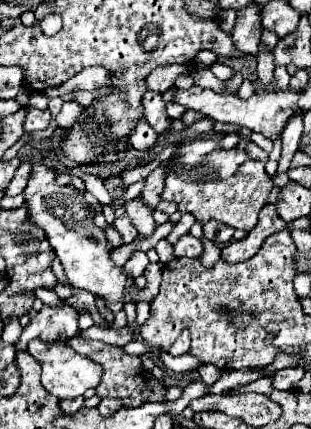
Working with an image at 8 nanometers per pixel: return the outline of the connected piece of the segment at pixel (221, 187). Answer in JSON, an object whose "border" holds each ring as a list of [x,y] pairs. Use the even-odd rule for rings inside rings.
{"border":[[[194,138],[174,148],[172,160],[166,164],[162,200],[174,200],[180,212],[194,214],[200,224],[220,220],[222,224],[250,232],[270,190],[272,178],[264,172],[264,164],[252,160],[246,150],[224,150],[218,140]]]}

